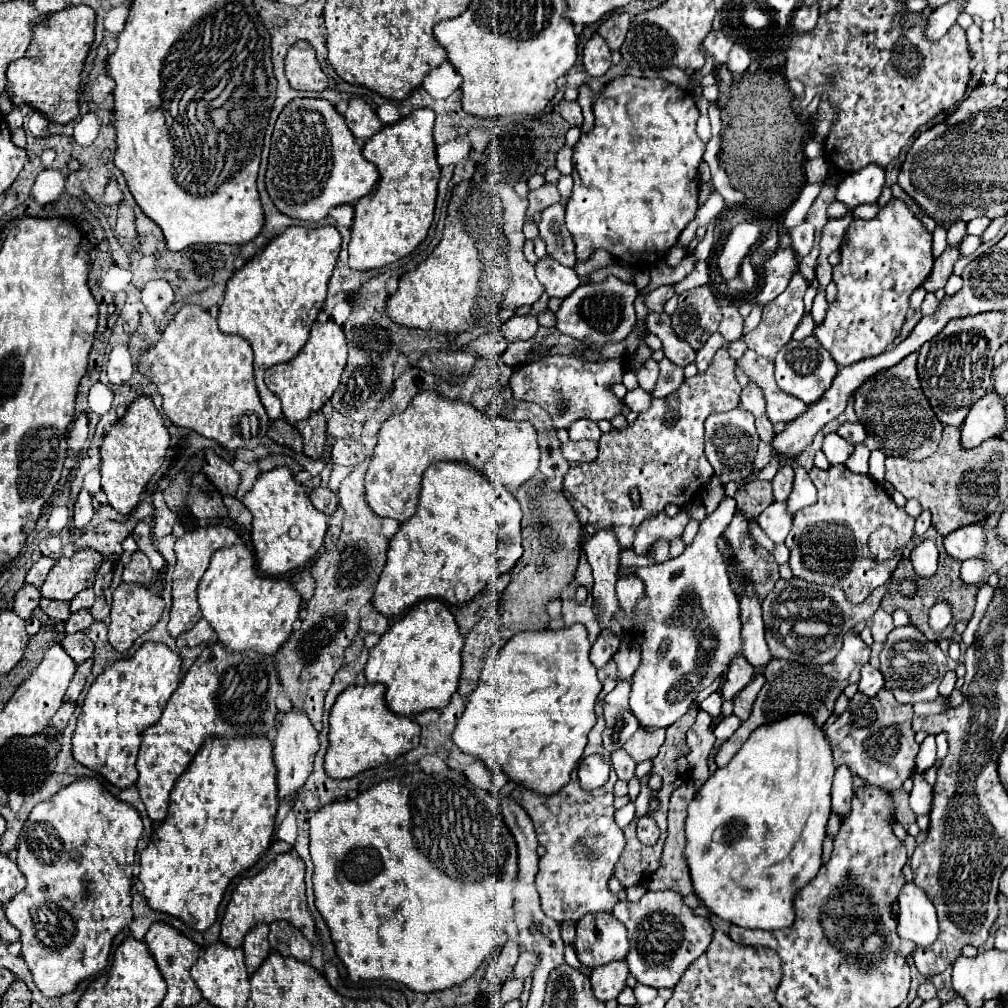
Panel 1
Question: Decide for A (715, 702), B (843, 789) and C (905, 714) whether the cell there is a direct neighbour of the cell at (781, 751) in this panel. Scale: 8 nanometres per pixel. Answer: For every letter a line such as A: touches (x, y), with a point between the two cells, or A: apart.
A: apart
B: touches (830, 789)
C: touches (830, 746)

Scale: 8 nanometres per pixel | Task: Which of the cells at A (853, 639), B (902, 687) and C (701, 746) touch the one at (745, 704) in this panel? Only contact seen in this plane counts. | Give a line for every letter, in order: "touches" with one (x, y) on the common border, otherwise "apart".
A: touches (756, 697)
B: apart
C: apart

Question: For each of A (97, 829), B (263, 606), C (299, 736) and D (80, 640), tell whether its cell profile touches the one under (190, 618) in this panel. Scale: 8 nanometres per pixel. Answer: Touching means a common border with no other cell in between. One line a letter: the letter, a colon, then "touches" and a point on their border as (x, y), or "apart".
A: apart
B: touches (205, 571)
C: apart
D: apart

